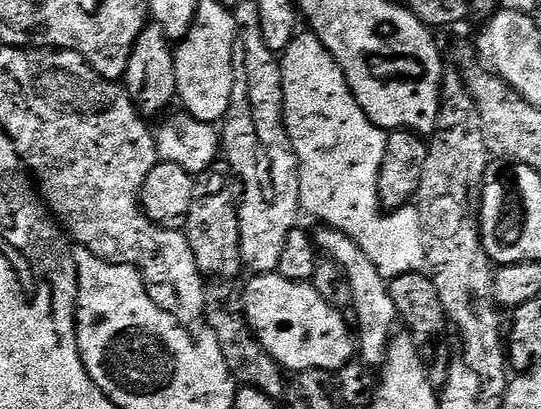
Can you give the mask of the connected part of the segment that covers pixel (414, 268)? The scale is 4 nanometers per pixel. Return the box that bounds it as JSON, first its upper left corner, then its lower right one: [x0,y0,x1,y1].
[281,32,429,280]

